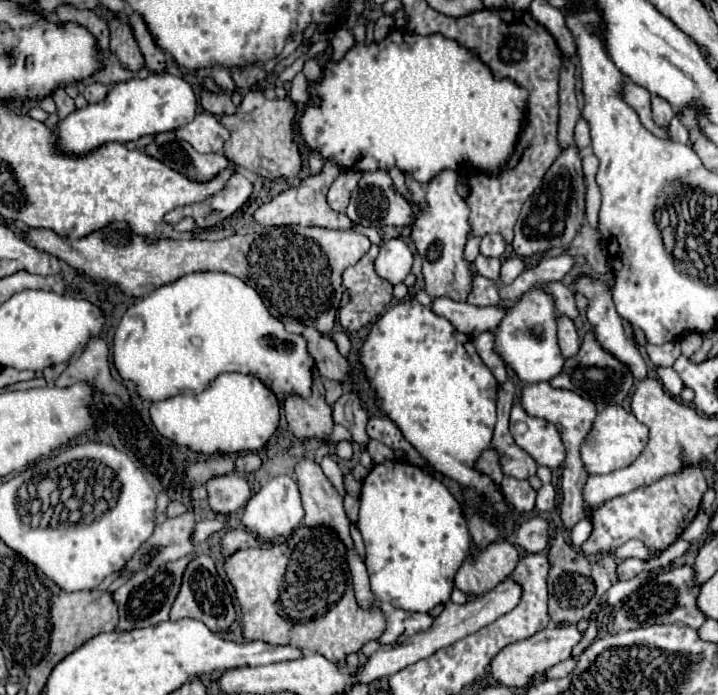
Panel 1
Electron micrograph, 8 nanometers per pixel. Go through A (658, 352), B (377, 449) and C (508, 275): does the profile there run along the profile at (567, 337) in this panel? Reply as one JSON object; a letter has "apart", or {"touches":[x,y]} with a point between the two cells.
{"A":"apart","B":"apart","C":"apart"}

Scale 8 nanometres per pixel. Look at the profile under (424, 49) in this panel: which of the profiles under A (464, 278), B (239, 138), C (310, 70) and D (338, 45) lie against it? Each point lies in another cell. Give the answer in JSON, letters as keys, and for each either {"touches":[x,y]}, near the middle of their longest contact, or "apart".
{"A":{"touches":[440,171]},"B":{"touches":[296,124]},"C":{"touches":[322,77]},"D":{"touches":[343,56]}}

